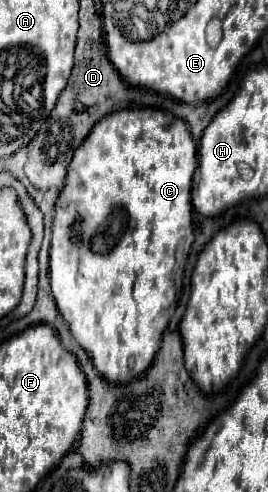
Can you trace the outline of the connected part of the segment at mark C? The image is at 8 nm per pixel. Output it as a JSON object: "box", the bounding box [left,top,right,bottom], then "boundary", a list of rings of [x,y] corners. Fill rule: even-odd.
{"box":[49,106,197,384],"boundary":[[[129,106],[117,112],[111,112],[105,116],[105,120],[99,120],[89,136],[81,142],[81,148],[77,148],[69,172],[67,172],[67,182],[65,188],[61,190],[57,204],[55,204],[55,218],[53,218],[53,240],[51,240],[51,252],[49,252],[49,270],[51,270],[51,292],[55,296],[55,304],[69,322],[69,330],[73,332],[73,338],[81,348],[87,350],[91,356],[95,368],[99,374],[105,376],[105,380],[123,384],[139,374],[143,374],[149,364],[155,358],[155,352],[161,346],[161,334],[169,324],[169,318],[175,310],[175,288],[181,282],[183,266],[187,262],[187,254],[193,244],[193,206],[191,206],[191,178],[197,168],[197,144],[195,138],[189,132],[189,126],[185,120],[175,118],[169,112],[155,110],[155,108],[139,108],[139,106]]]}

